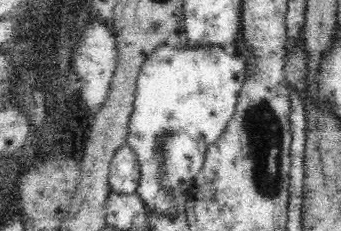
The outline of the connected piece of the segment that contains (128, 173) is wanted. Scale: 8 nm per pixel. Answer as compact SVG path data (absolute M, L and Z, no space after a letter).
M124 144L116 150L112 158L109 179L110 190L121 194L131 194L137 191L140 178L140 162L134 150Z

